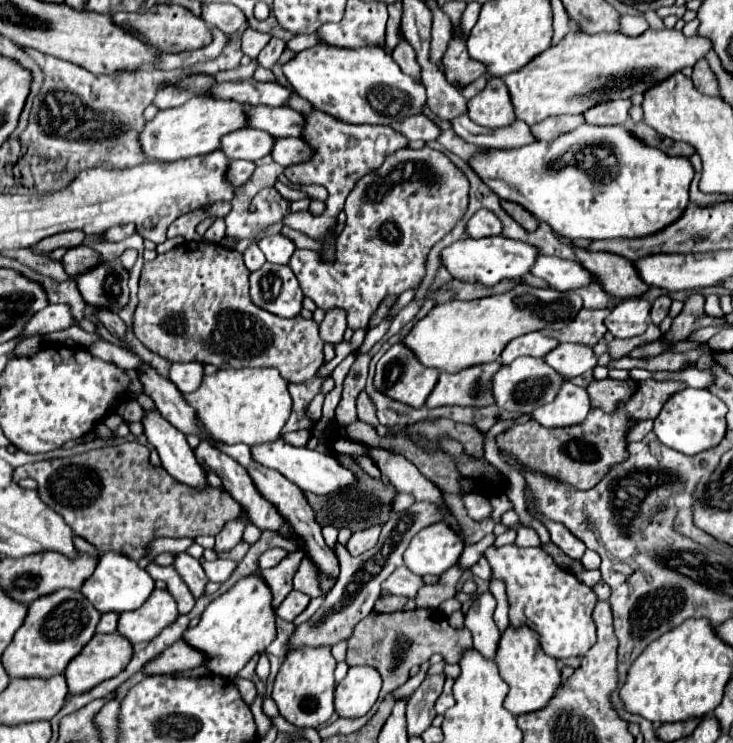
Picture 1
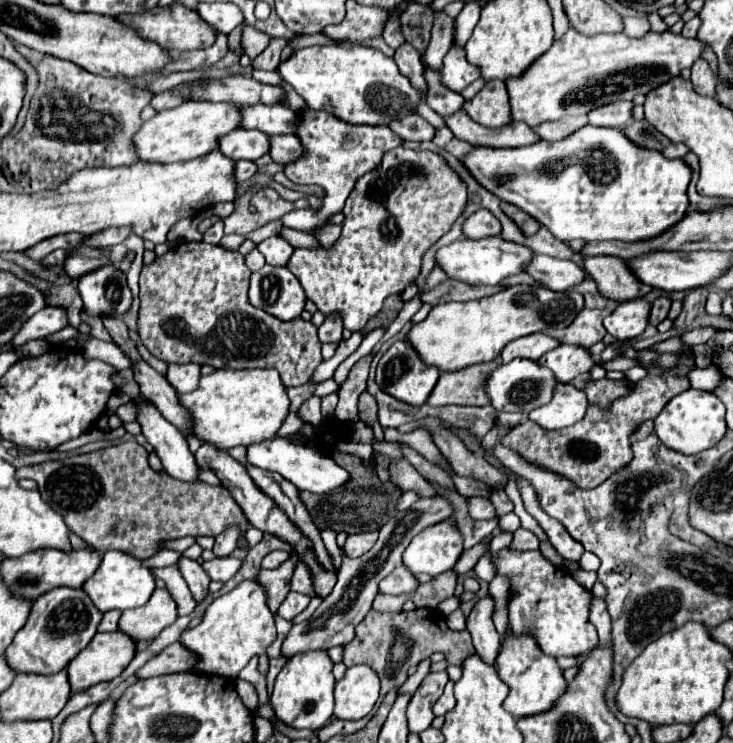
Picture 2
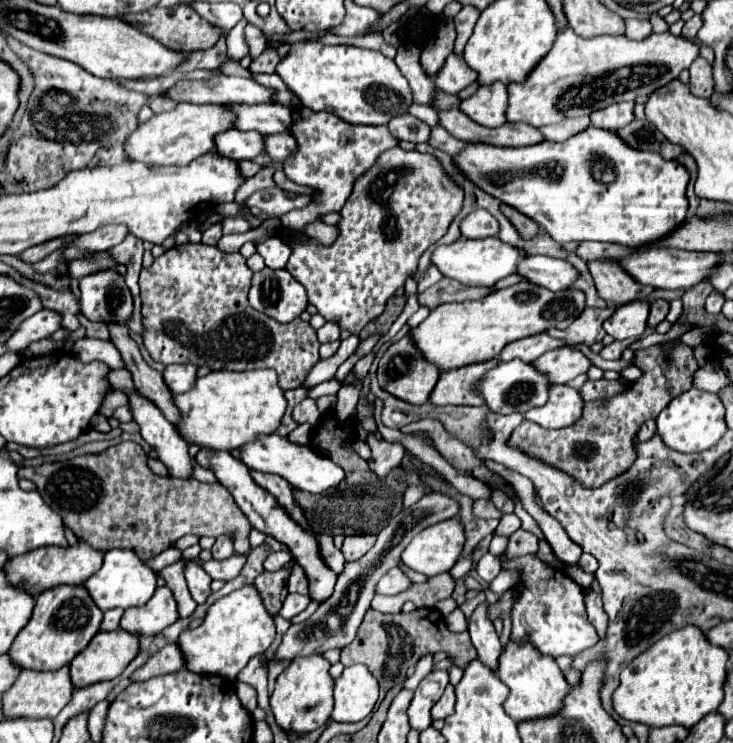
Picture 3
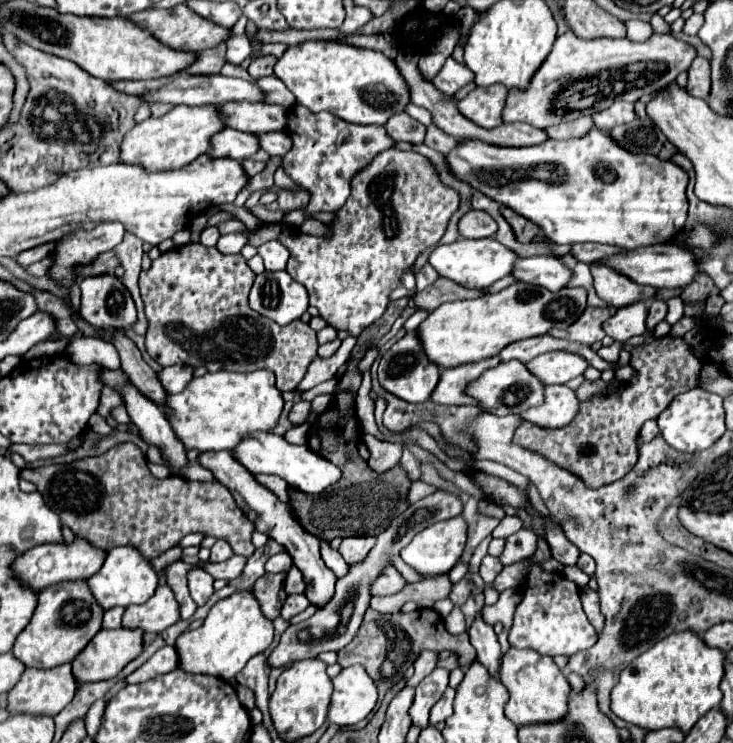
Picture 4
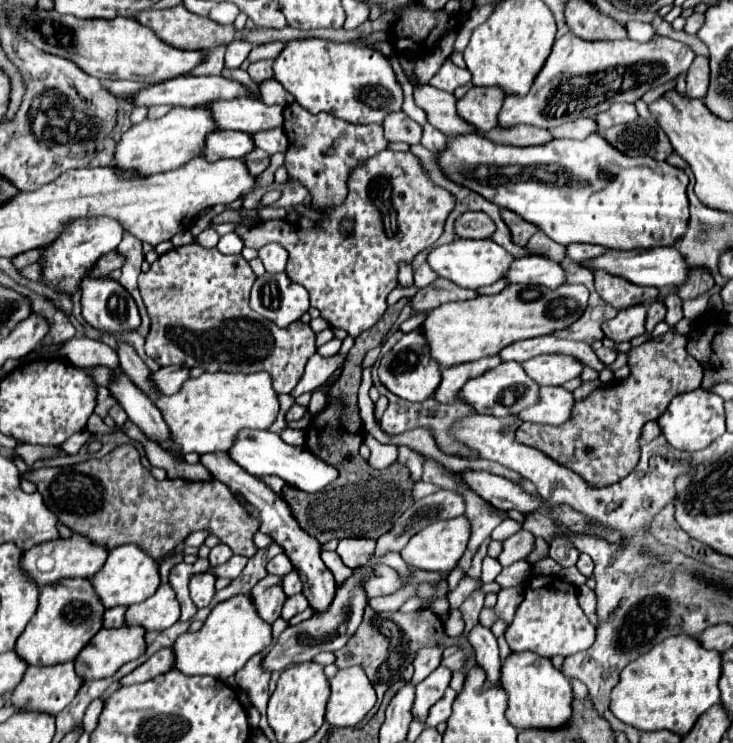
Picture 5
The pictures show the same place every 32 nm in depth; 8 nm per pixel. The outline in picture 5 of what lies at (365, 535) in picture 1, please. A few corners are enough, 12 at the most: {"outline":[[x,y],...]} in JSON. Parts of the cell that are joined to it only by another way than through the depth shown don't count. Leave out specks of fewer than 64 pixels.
{"outline":[[346,538],[336,554],[348,568],[366,566],[372,560],[374,540]]}

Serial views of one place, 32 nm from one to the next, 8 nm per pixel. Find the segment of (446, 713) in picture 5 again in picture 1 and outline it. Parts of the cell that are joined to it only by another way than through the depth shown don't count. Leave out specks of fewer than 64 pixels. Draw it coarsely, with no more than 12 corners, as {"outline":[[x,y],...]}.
{"outline":[[446,678],[444,692],[436,700],[436,714],[454,706],[452,678]]}

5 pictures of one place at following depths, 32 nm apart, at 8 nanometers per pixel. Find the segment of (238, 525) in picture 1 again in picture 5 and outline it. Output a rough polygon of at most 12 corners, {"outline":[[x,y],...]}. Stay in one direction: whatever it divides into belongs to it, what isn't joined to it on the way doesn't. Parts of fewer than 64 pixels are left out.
{"outline":[[226,544],[212,548],[208,560],[210,566],[224,564],[230,556],[230,550]]}

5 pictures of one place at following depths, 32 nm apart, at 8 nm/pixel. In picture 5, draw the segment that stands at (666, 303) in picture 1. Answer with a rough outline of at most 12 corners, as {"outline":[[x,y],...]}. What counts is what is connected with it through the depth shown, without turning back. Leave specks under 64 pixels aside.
{"outline":[[660,300],[648,306],[646,334],[654,330],[666,316],[666,306]]}

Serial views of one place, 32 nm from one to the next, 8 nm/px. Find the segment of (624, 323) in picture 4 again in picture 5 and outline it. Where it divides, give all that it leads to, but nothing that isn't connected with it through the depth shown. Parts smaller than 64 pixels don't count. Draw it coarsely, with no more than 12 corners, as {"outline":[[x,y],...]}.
{"outline":[[646,306],[620,310],[602,324],[606,338],[630,342],[644,334]]}

